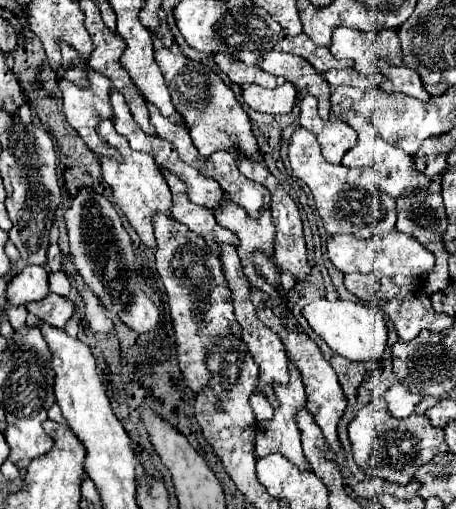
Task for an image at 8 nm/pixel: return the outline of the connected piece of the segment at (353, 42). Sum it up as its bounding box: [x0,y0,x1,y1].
[329,28,403,76]

